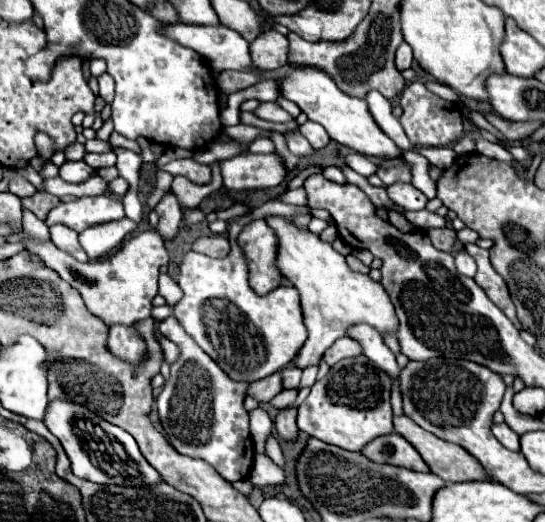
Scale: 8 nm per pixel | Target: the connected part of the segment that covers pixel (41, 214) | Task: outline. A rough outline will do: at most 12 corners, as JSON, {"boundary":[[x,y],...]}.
{"boundary":[[46,192],[22,199],[26,209],[45,220],[60,200]]}

